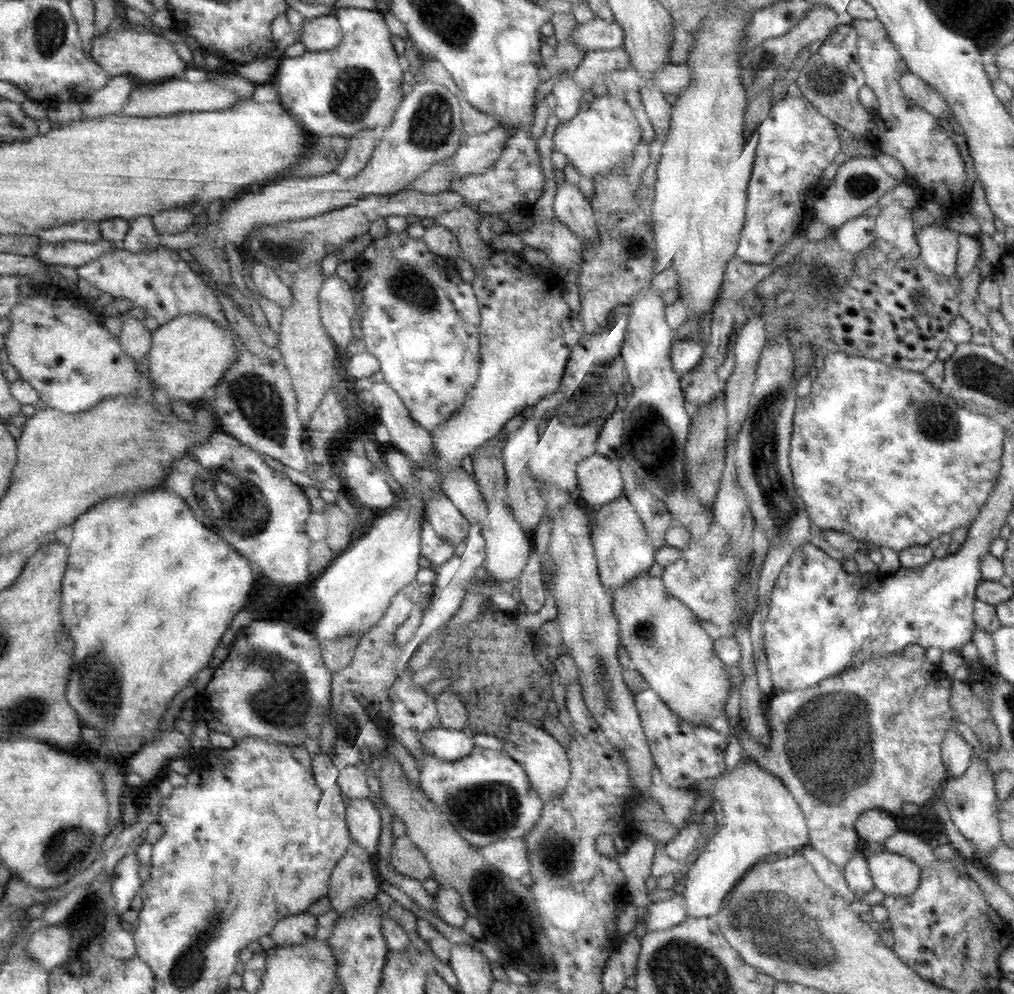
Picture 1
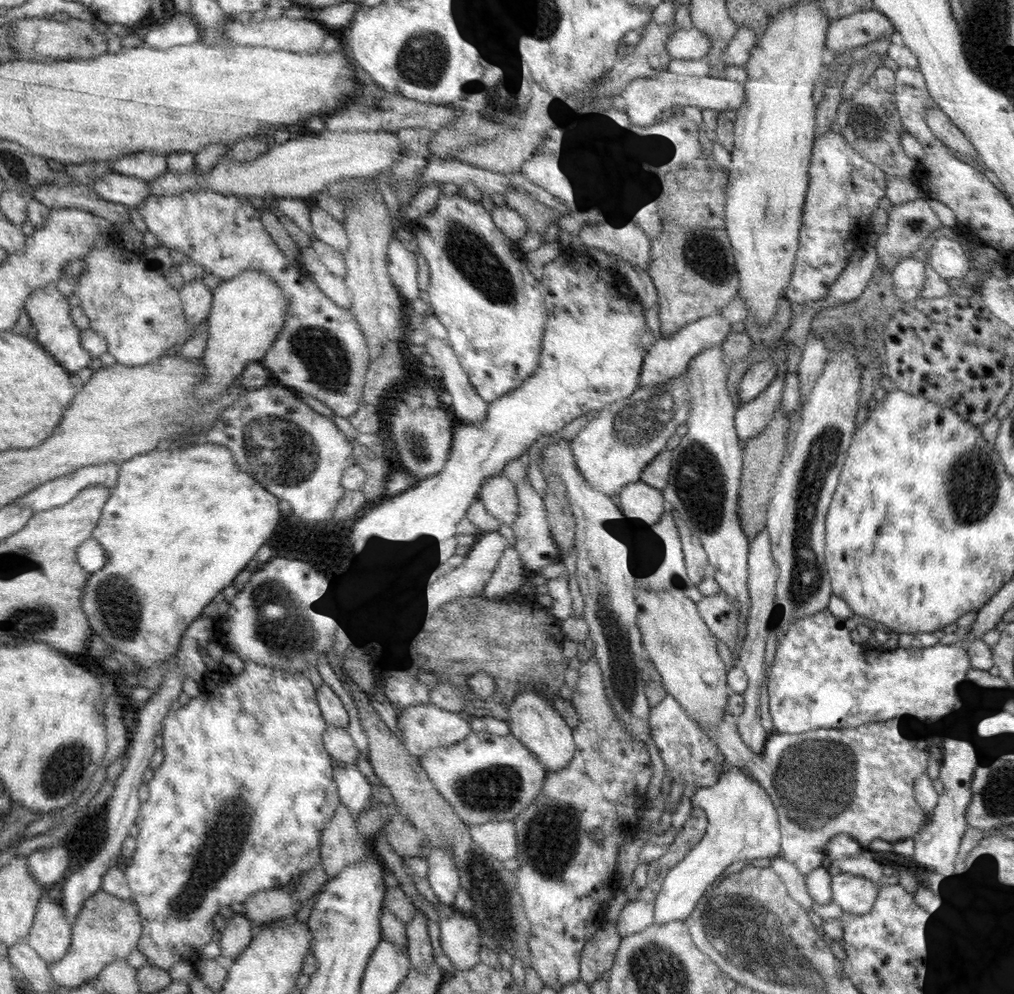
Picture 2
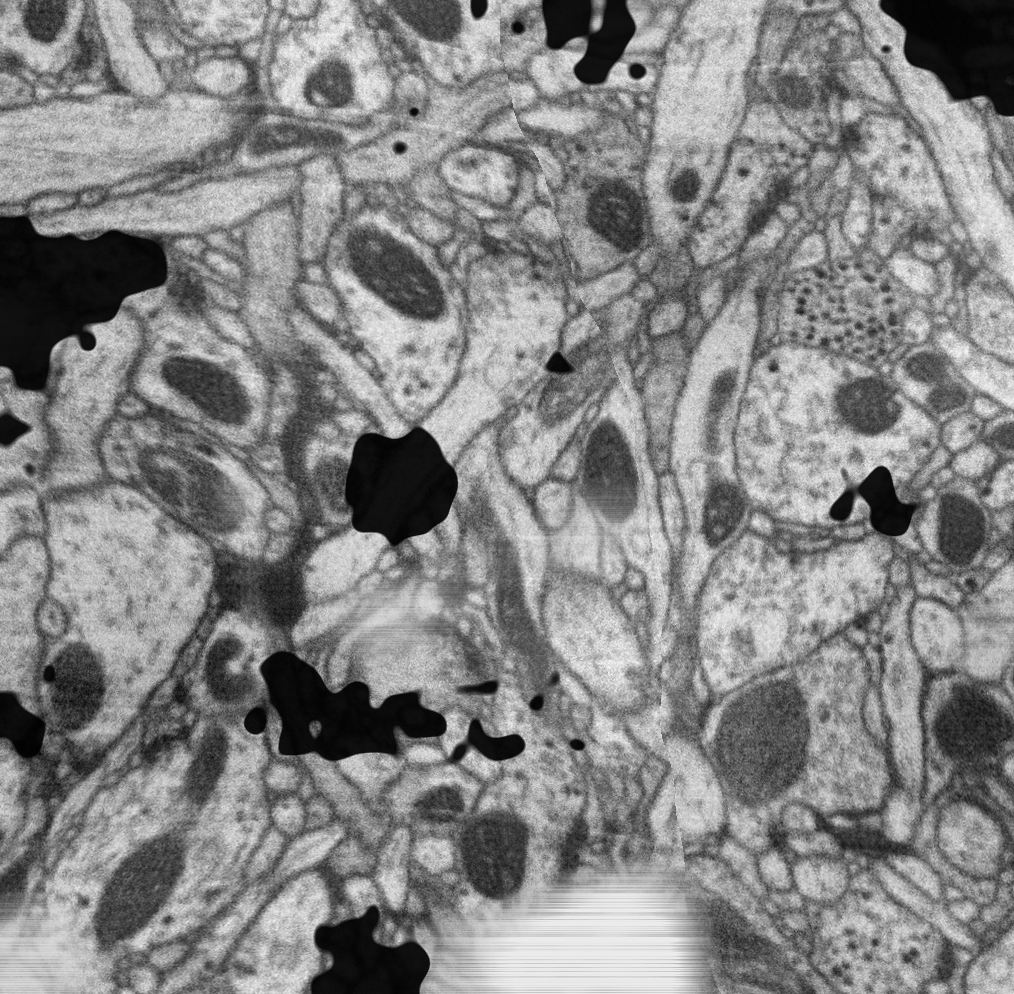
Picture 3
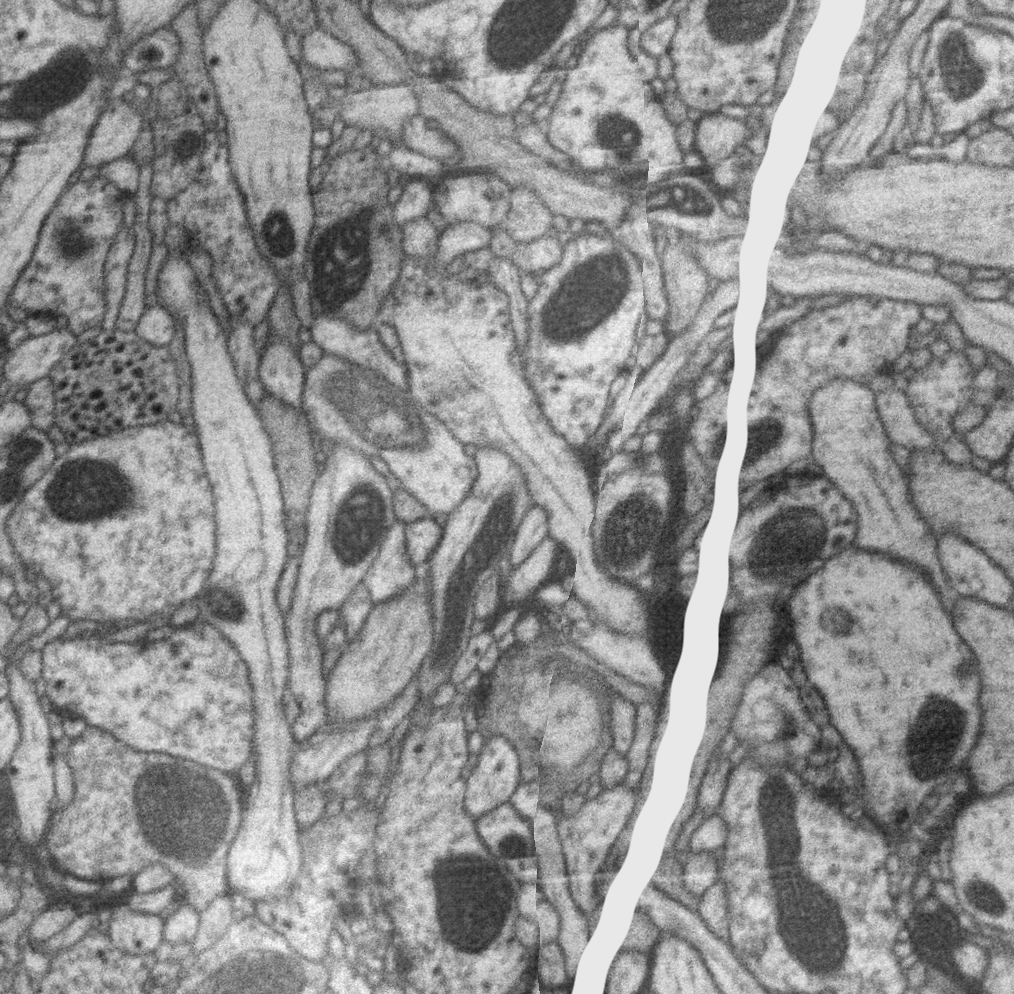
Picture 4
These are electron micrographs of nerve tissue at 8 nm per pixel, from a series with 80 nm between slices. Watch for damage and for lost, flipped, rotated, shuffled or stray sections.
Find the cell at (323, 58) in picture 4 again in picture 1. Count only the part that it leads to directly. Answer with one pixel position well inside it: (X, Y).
(596, 35)

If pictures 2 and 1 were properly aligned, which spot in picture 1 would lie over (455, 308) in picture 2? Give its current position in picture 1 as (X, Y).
(387, 336)

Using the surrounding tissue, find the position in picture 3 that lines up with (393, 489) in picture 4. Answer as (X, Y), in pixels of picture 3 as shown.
(577, 445)

